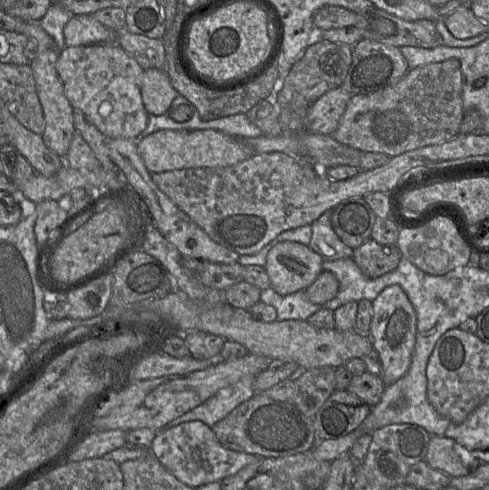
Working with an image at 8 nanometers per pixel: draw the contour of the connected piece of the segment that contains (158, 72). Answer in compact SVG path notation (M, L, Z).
M144 69L141 97L149 115L168 113L177 95L178 92L173 88L165 69Z

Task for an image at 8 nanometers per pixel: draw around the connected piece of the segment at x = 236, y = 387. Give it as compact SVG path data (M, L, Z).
M247 375L235 384L219 390L201 405L169 422L163 429L173 428L190 421L202 421L212 428L237 406L256 394L255 378L254 375Z

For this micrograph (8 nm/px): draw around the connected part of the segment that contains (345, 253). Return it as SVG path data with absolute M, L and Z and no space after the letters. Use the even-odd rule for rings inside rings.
M327 210L312 222L312 236L309 247L318 253L323 261L352 258L353 250L344 244L331 225L332 210Z

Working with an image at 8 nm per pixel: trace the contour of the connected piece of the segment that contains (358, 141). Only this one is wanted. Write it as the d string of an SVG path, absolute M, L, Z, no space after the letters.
M452 58L409 69L395 84L374 93L352 95L333 137L360 152L379 152L394 157L454 138L460 133L463 117L462 71L459 60Z

